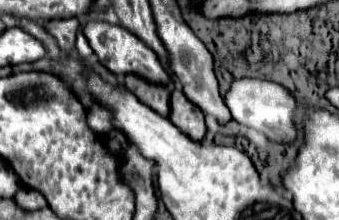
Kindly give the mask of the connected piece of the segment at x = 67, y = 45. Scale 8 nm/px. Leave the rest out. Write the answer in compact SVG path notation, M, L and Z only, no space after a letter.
M61 18L61 20L45 20L43 26L57 40L63 52L71 52L75 48L75 34L79 30L77 18Z

